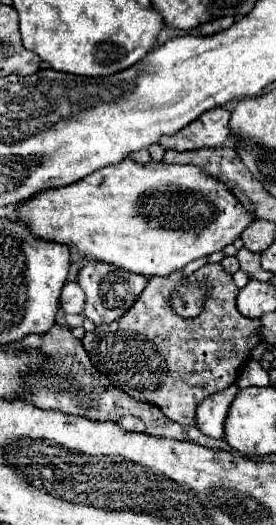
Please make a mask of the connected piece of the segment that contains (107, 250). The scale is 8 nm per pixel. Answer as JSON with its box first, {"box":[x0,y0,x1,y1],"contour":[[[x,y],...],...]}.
{"box":[19,158,255,276],"contour":[[[125,158],[119,164],[91,172],[71,186],[45,190],[35,198],[29,198],[19,206],[19,220],[29,226],[31,234],[37,238],[75,244],[83,256],[91,256],[93,260],[121,266],[143,276],[167,276],[197,258],[205,258],[233,244],[233,240],[255,220],[255,214],[249,212],[223,182],[197,166],[165,162],[139,164]]]}

